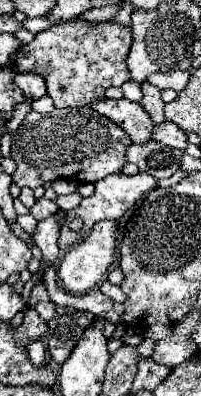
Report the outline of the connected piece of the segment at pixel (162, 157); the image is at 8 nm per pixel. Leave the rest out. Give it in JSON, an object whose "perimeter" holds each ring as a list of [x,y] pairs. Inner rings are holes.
{"perimeter":[[[157,141],[133,143],[125,155],[129,163],[135,163],[139,167],[139,171],[145,171],[157,179],[171,177],[181,167],[183,157],[181,151]]]}

